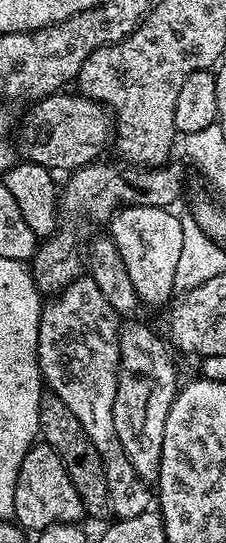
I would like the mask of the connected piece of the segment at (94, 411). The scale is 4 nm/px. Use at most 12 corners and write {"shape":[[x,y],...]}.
{"shape":[[81,275],[40,309],[43,383],[98,446],[113,517],[154,492],[114,430],[121,317]]}

